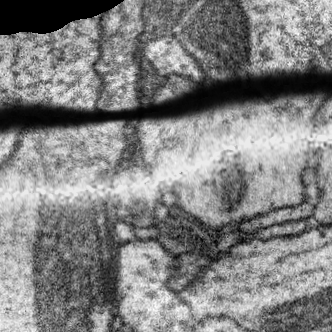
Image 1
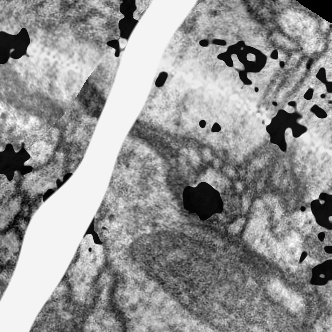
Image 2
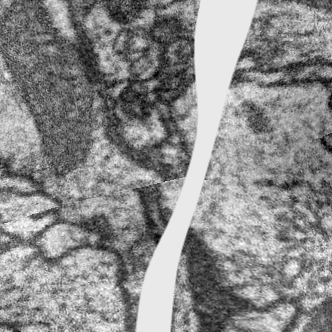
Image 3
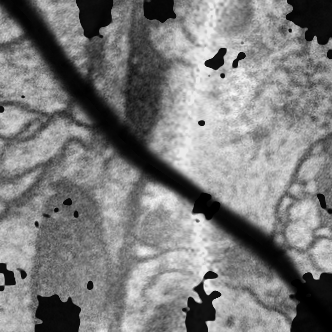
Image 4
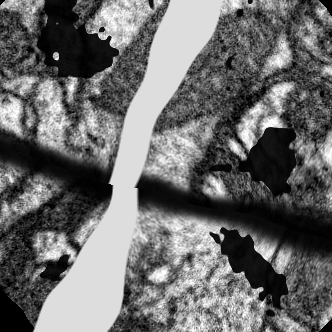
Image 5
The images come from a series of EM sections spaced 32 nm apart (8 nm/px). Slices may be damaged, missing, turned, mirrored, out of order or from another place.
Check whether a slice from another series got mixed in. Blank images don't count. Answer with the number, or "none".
none

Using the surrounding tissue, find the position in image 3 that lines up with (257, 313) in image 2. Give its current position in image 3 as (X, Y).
(33, 42)

